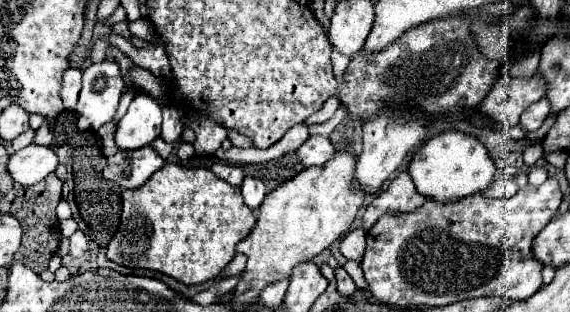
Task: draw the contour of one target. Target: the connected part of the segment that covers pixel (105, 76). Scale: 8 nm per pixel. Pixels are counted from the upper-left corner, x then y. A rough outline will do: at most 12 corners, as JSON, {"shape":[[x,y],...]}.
{"shape":[[119,63],[83,71],[79,129],[111,121],[125,81]]}

